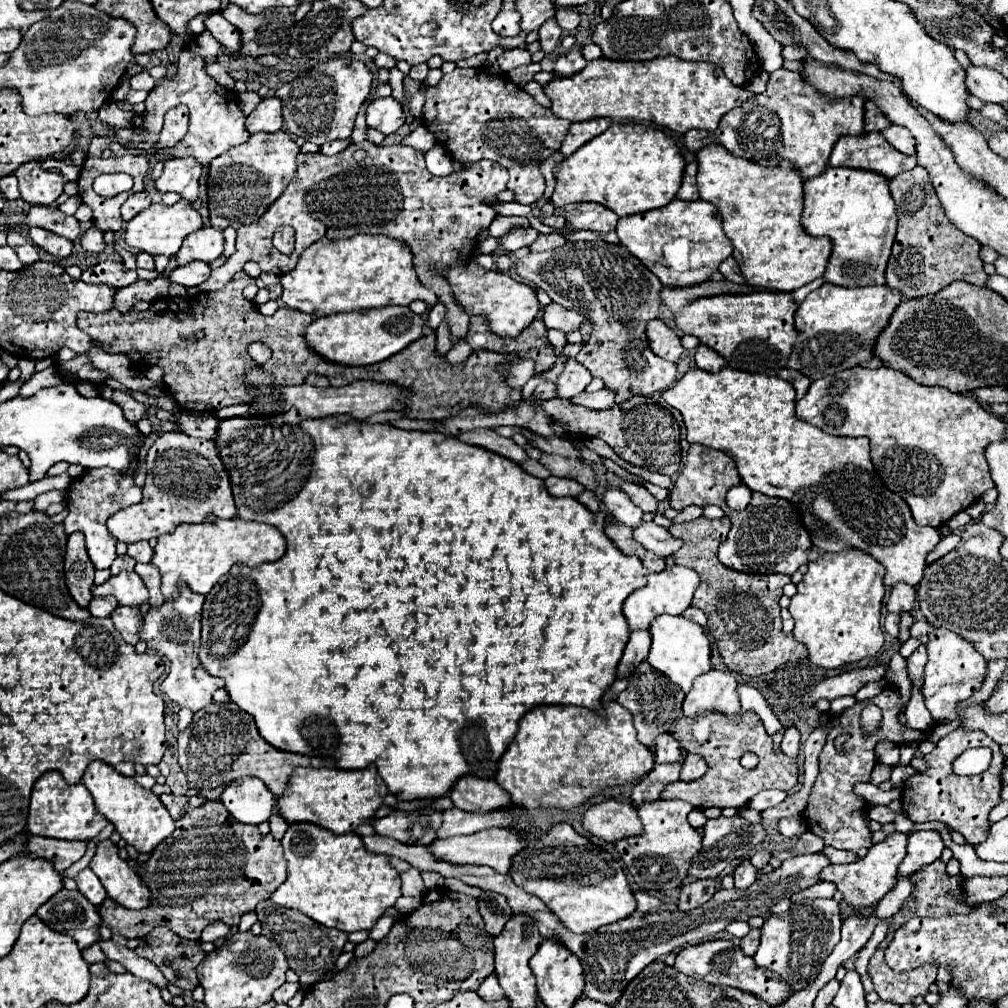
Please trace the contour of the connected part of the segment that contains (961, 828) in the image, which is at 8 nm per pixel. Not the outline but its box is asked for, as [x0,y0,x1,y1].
[901,728,1005,844]

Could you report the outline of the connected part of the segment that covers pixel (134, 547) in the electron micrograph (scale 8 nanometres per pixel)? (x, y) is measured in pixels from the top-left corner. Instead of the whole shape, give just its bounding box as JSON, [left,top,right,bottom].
[127,542,153,562]

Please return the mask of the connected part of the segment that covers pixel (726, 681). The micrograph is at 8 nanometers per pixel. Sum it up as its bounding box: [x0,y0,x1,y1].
[683,670,739,720]

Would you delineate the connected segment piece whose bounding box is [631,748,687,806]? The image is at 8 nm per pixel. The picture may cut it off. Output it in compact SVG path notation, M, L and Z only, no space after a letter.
M681 748L681 756L679 756L679 762L669 762L669 764L657 764L641 782L637 782L633 786L633 804L641 804L645 800L659 800L659 794L661 790L669 784L669 782L675 782L679 780L679 772L681 772L681 766L685 762L685 756L687 756L687 750Z

